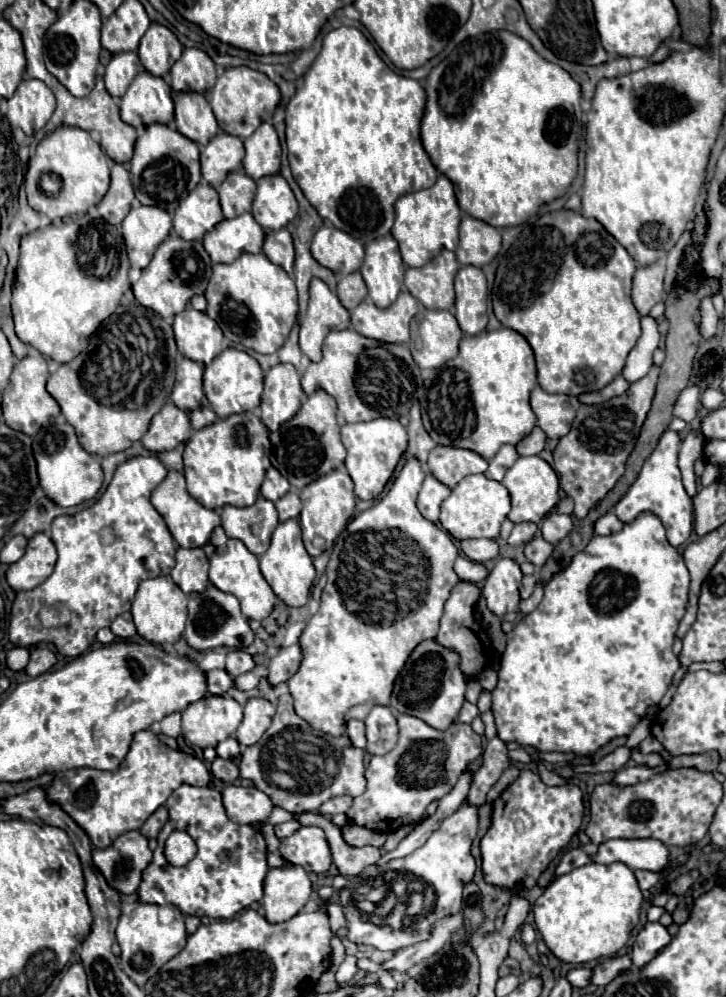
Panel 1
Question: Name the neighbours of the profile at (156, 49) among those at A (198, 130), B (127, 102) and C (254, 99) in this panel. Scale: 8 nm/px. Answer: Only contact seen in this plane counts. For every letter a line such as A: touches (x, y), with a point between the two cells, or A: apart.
A: apart
B: touches (154, 74)
C: apart

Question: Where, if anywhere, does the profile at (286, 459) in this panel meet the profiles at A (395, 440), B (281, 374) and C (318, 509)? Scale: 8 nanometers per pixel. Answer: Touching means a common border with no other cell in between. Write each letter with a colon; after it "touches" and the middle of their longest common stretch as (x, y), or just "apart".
A: touches (339, 434)
B: touches (293, 415)
C: touches (318, 478)

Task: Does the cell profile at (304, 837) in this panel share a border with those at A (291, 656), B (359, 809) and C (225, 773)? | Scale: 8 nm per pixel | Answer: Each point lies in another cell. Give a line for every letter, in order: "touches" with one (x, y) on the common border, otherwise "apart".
A: apart
B: apart
C: apart

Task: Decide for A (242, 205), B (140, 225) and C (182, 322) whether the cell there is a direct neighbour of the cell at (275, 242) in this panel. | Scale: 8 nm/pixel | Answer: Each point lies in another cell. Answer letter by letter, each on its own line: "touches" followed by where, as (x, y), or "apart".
A: apart
B: apart
C: apart

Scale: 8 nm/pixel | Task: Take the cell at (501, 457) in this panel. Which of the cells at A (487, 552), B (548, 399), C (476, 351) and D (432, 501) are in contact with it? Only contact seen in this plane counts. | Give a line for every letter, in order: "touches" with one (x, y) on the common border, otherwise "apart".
A: apart
B: apart
C: touches (500, 448)
D: apart

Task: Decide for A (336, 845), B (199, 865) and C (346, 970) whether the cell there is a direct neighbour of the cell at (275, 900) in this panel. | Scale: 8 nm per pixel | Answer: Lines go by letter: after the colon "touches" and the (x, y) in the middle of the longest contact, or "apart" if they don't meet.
A: apart
B: touches (263, 882)
C: apart

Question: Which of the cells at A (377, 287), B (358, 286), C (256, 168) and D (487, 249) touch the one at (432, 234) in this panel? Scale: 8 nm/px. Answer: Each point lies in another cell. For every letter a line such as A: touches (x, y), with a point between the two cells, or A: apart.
A: touches (398, 249)
B: apart
C: apart
D: touches (457, 231)

